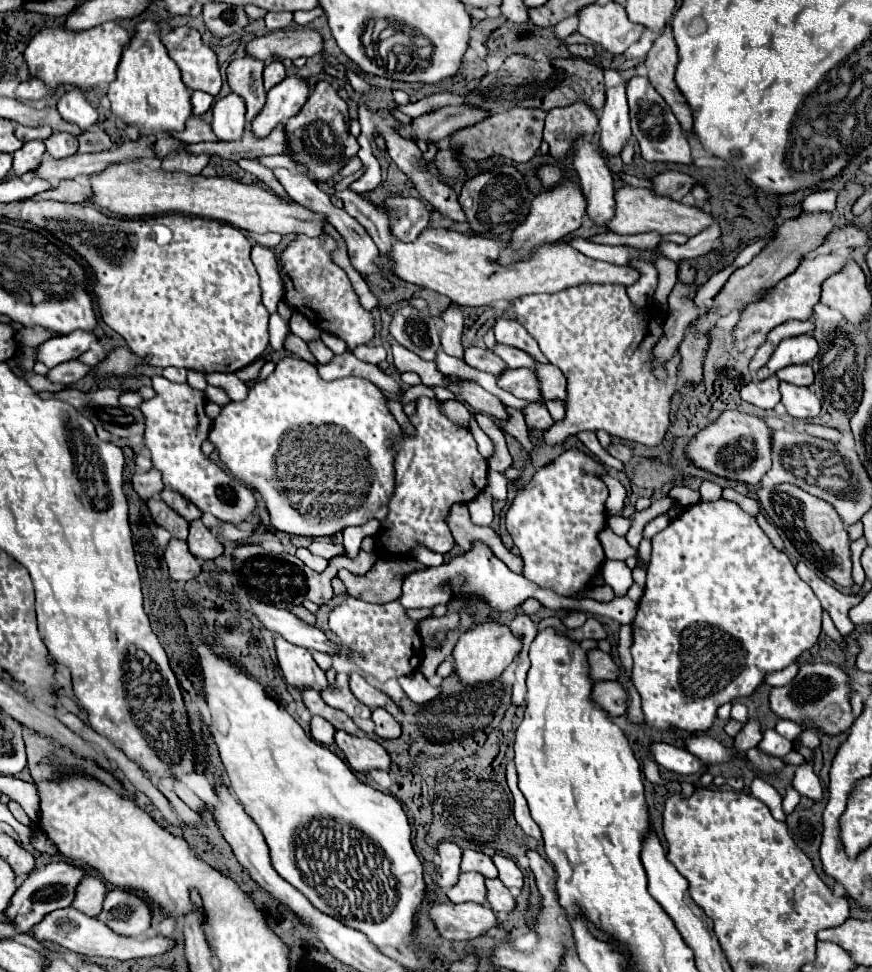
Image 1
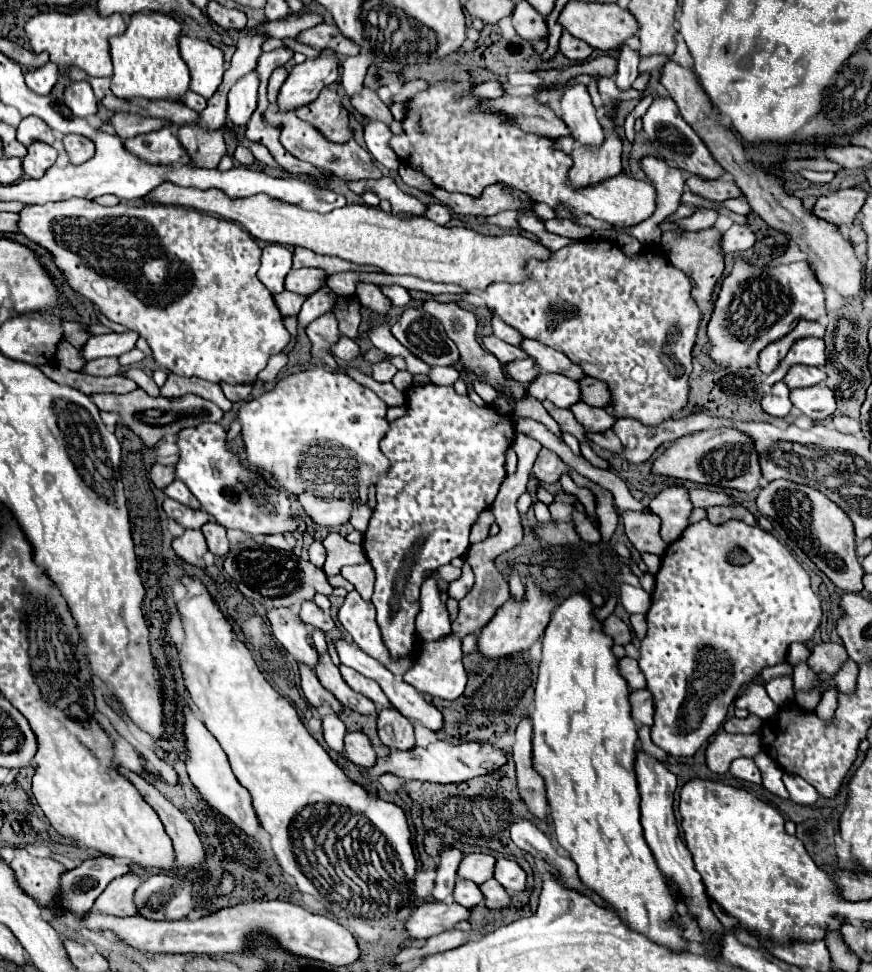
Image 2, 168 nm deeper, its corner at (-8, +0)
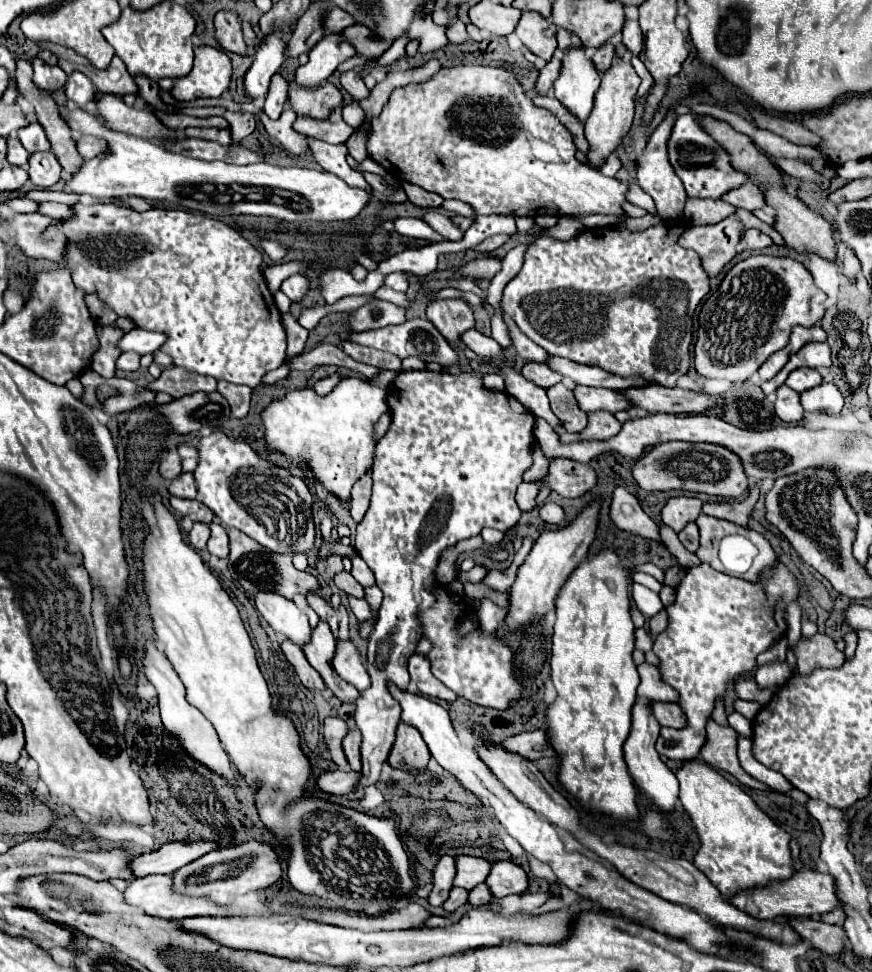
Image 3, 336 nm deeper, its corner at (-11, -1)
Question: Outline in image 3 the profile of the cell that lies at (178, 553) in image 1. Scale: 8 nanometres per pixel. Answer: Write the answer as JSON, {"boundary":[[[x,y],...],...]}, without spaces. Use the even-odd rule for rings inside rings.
{"boundary":[[[194,523],[192,531],[188,533],[188,543],[190,543],[194,549],[202,551],[202,549],[206,549],[208,537],[210,537],[210,529],[208,529],[208,525],[206,525],[206,523]]]}

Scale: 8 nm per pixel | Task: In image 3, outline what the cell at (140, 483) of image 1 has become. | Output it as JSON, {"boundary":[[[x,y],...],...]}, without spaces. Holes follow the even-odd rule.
{"boundary":[[[170,449],[168,455],[166,455],[166,457],[162,459],[162,463],[160,463],[160,475],[162,475],[166,481],[172,481],[172,479],[176,479],[180,473],[182,473],[182,469],[180,469],[180,457],[178,457],[176,449]]]}

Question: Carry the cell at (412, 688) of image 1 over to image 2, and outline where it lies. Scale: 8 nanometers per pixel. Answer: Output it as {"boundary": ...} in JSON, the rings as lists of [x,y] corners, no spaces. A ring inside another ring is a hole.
{"boundary":[[[447,636],[439,642],[419,642],[419,654],[415,654],[415,666],[403,674],[403,682],[417,688],[421,694],[437,696],[443,700],[455,700],[463,694],[467,684],[467,674],[463,668],[463,650],[461,650],[461,638]]]}

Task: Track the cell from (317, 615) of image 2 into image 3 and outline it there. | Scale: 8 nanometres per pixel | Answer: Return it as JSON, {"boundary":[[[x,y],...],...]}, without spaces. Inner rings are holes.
{"boundary":[[[310,593],[310,595],[306,595],[306,597],[308,597],[308,605],[318,613],[318,617],[320,617],[322,621],[326,621],[326,623],[330,625],[332,633],[336,635],[336,631],[338,631],[338,619],[336,619],[336,613],[332,611],[332,607],[330,607],[320,595]]]}

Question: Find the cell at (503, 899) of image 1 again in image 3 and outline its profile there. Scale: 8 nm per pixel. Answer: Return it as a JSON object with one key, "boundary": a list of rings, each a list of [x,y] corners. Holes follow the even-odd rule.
{"boundary":[[[480,883],[478,887],[474,887],[474,889],[470,891],[468,903],[470,903],[472,907],[488,907],[492,901],[494,901],[494,895],[492,895],[492,891],[490,891],[490,887],[488,887],[486,883]]]}

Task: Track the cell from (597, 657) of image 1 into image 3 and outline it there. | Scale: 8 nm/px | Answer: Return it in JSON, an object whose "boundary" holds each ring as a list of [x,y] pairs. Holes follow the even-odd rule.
{"boundary":[[[642,663],[638,665],[638,675],[640,675],[640,687],[638,687],[638,697],[654,699],[654,701],[676,701],[678,693],[672,687],[666,687],[662,683],[658,667]]]}

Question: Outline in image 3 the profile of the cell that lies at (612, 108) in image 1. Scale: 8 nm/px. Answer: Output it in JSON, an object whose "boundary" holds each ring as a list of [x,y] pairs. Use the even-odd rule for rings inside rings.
{"boundary":[[[626,21],[624,31],[622,31],[622,43],[630,51],[630,55],[640,55],[644,41],[642,41],[642,31],[636,21]]]}

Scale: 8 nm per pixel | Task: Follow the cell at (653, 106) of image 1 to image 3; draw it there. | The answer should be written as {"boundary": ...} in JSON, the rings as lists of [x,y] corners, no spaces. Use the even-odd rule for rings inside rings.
{"boundary":[[[678,115],[668,139],[668,155],[676,175],[682,179],[688,197],[710,197],[720,199],[726,191],[742,185],[746,175],[732,169],[728,153],[694,121],[694,115]]]}

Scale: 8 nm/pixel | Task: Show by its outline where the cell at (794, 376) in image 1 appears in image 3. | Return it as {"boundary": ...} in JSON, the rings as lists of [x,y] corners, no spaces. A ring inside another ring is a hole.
{"boundary":[[[804,367],[804,369],[794,369],[794,371],[788,375],[788,379],[786,379],[786,385],[792,387],[796,393],[802,393],[802,391],[806,391],[806,389],[812,389],[812,387],[816,387],[816,385],[820,385],[820,383],[822,383],[820,373],[818,373],[816,369],[808,369],[808,367]]]}

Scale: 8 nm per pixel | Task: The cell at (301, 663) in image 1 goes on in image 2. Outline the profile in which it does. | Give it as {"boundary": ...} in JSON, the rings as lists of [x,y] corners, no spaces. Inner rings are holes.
{"boundary":[[[269,608],[267,618],[271,622],[273,636],[283,644],[283,648],[293,654],[297,662],[315,668],[317,664],[317,650],[311,638],[311,626],[305,624],[291,608]]]}

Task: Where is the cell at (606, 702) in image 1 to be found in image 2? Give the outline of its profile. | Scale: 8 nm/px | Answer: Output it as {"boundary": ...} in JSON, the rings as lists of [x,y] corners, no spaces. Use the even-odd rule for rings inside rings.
{"boundary":[[[635,690],[631,694],[631,708],[633,708],[633,712],[631,712],[633,720],[637,720],[645,726],[651,726],[653,716],[655,716],[655,704],[653,704],[649,690]]]}

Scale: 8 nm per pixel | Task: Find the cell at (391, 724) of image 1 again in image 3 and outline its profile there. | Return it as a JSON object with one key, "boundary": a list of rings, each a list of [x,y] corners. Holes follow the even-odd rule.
{"boundary":[[[400,723],[396,729],[396,741],[390,751],[388,763],[396,769],[406,769],[406,771],[420,771],[426,769],[430,759],[430,751],[420,735],[412,725]]]}

